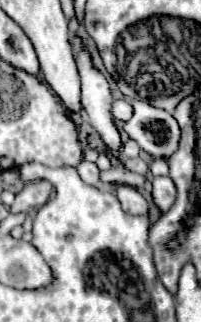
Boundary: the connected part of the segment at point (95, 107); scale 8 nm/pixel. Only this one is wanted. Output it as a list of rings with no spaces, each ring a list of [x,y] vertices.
[[[73,37],[73,51],[81,75],[81,95],[83,95],[83,111],[87,113],[93,129],[103,137],[105,145],[111,149],[113,155],[117,155],[121,147],[119,131],[113,125],[113,115],[111,115],[111,89],[107,79],[93,69],[91,57],[85,51],[85,43],[79,37]]]

